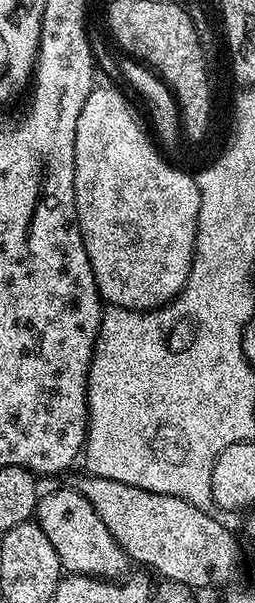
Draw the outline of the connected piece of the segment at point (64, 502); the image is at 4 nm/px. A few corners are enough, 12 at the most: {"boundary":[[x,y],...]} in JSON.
{"boundary":[[76,489],[42,494],[35,521],[66,572],[112,576],[118,545]]}

